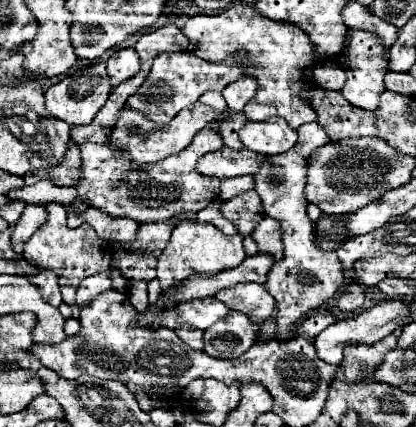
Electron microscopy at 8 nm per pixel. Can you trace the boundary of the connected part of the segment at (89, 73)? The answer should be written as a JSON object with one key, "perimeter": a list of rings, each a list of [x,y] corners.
{"perimeter":[[[94,68],[82,70],[80,76],[68,76],[46,90],[46,108],[68,124],[92,122],[112,92],[108,76],[96,76]]]}

